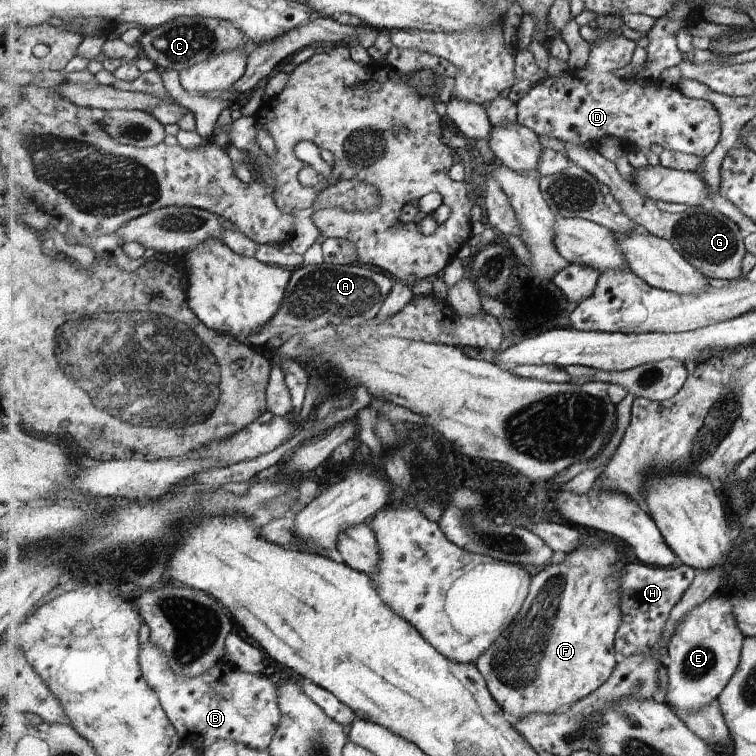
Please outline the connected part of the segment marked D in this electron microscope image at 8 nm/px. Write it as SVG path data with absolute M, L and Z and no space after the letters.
M619 34L614 38L600 40L599 42L593 44L590 60L583 69L568 68L563 76L549 76L531 88L530 92L518 102L518 124L533 130L539 137L546 136L555 138L559 141L563 141L565 144L572 143L575 145L589 146L597 145L599 140L604 140L605 138L617 138L623 144L623 146L625 146L627 151L635 153L641 151L643 154L645 154L651 151L651 148L657 144L660 145L663 150L666 149L678 151L703 158L710 156L715 151L715 148L718 147L720 137L722 136L722 118L716 107L710 101L691 99L690 97L685 96L685 94L682 94L678 86L668 88L658 82L639 83L635 80L635 78L619 78L619 76L615 74L615 70L619 69L620 67L627 66L627 64L631 62L631 58L633 58L633 54L635 54L636 47L636 42L629 40L629 38L626 38L626 36L622 34Z

